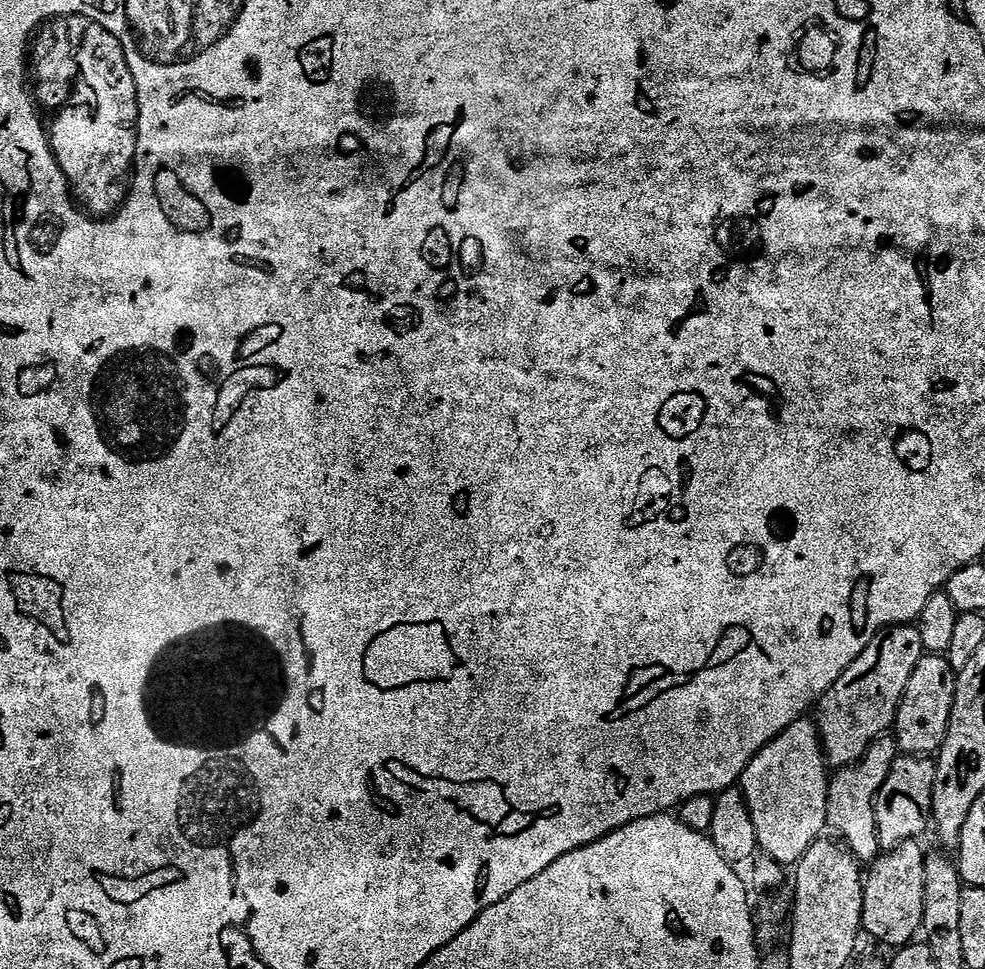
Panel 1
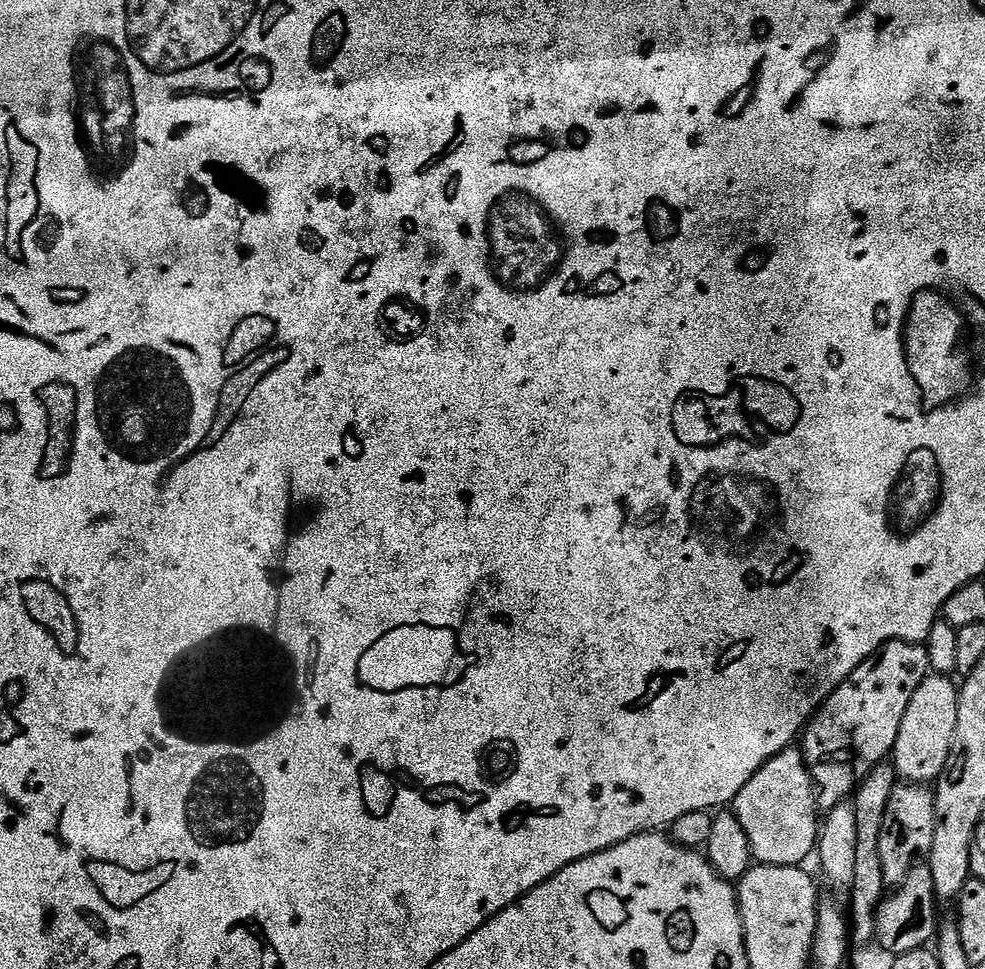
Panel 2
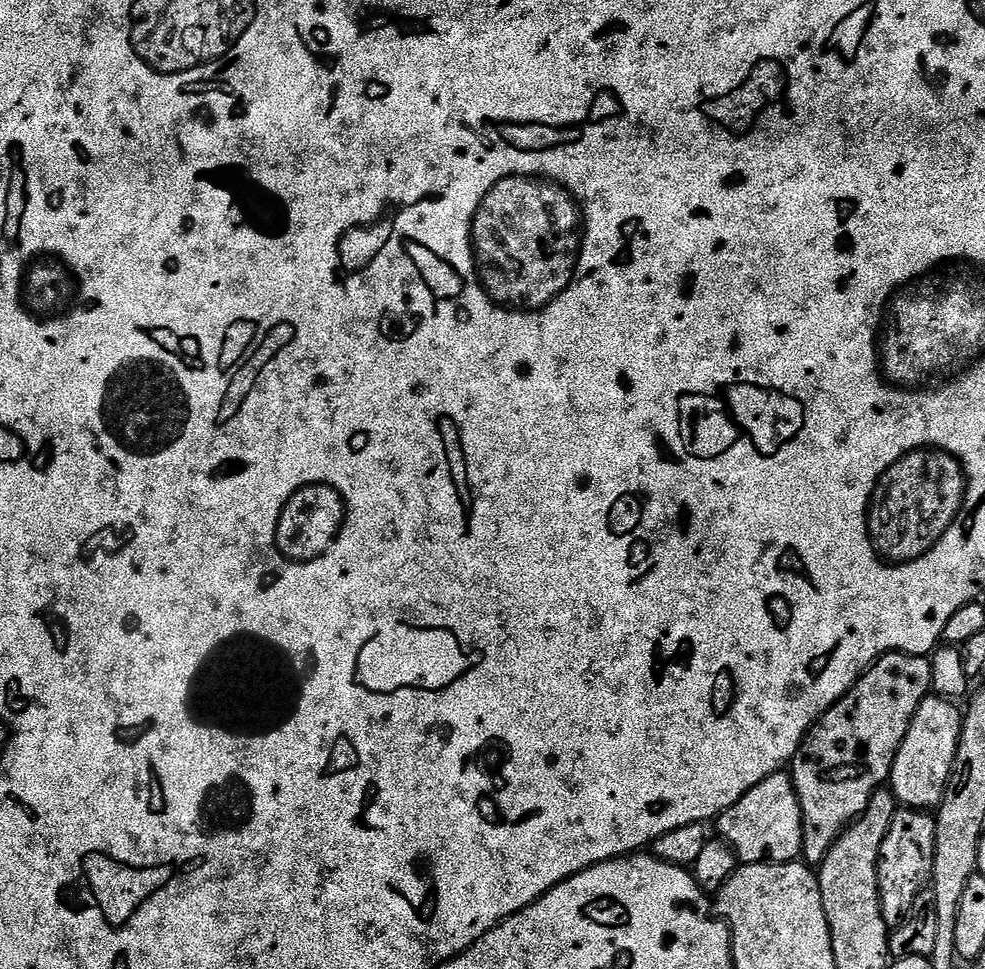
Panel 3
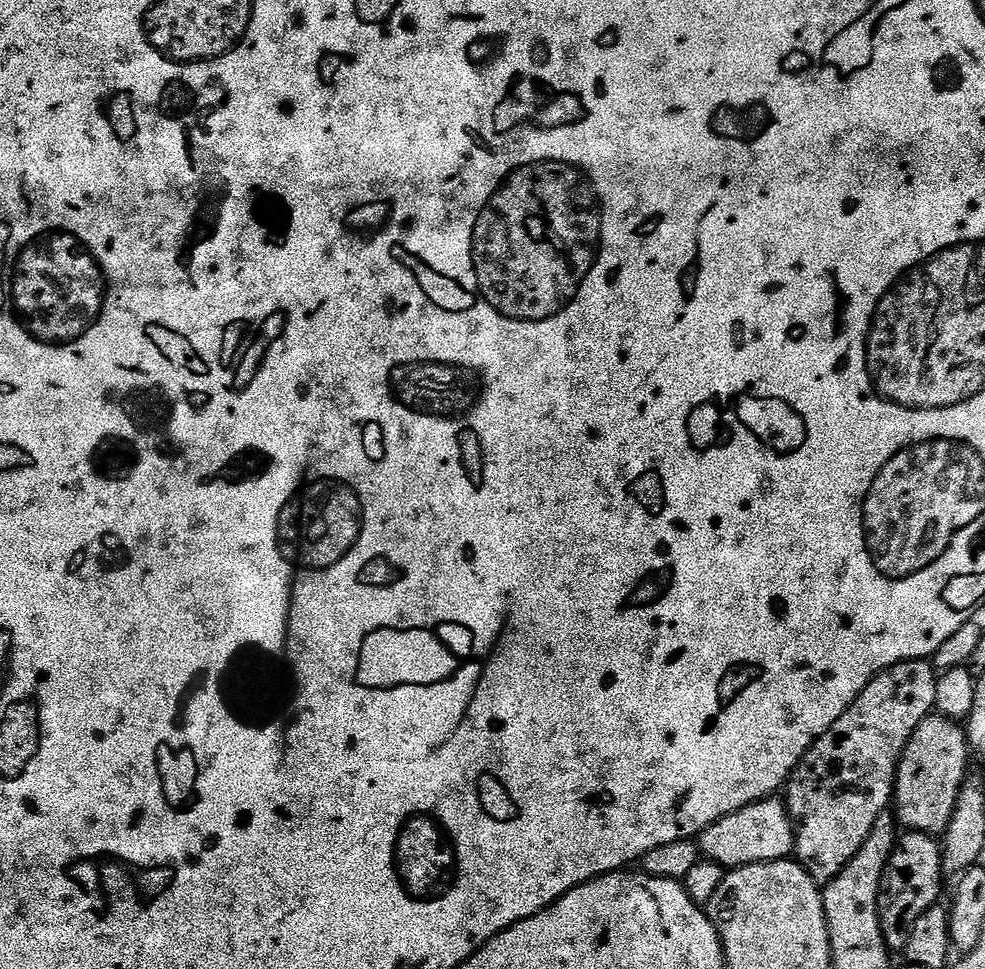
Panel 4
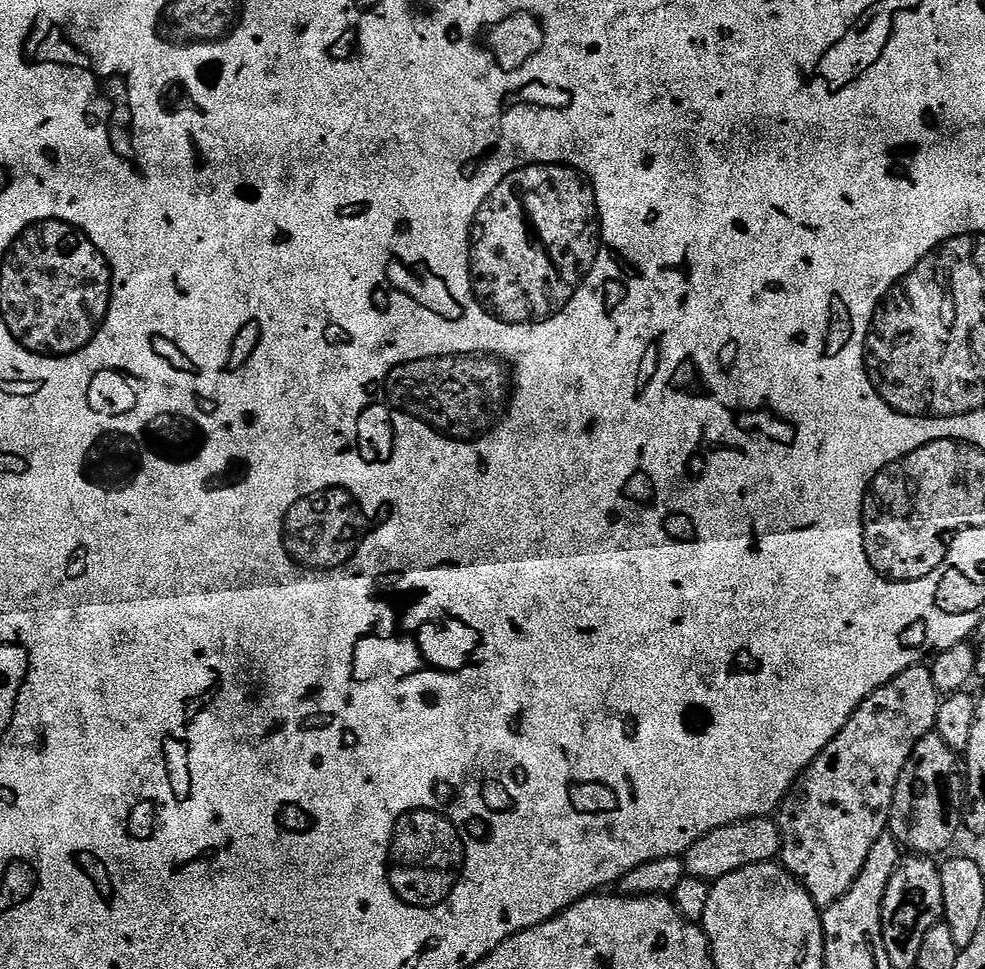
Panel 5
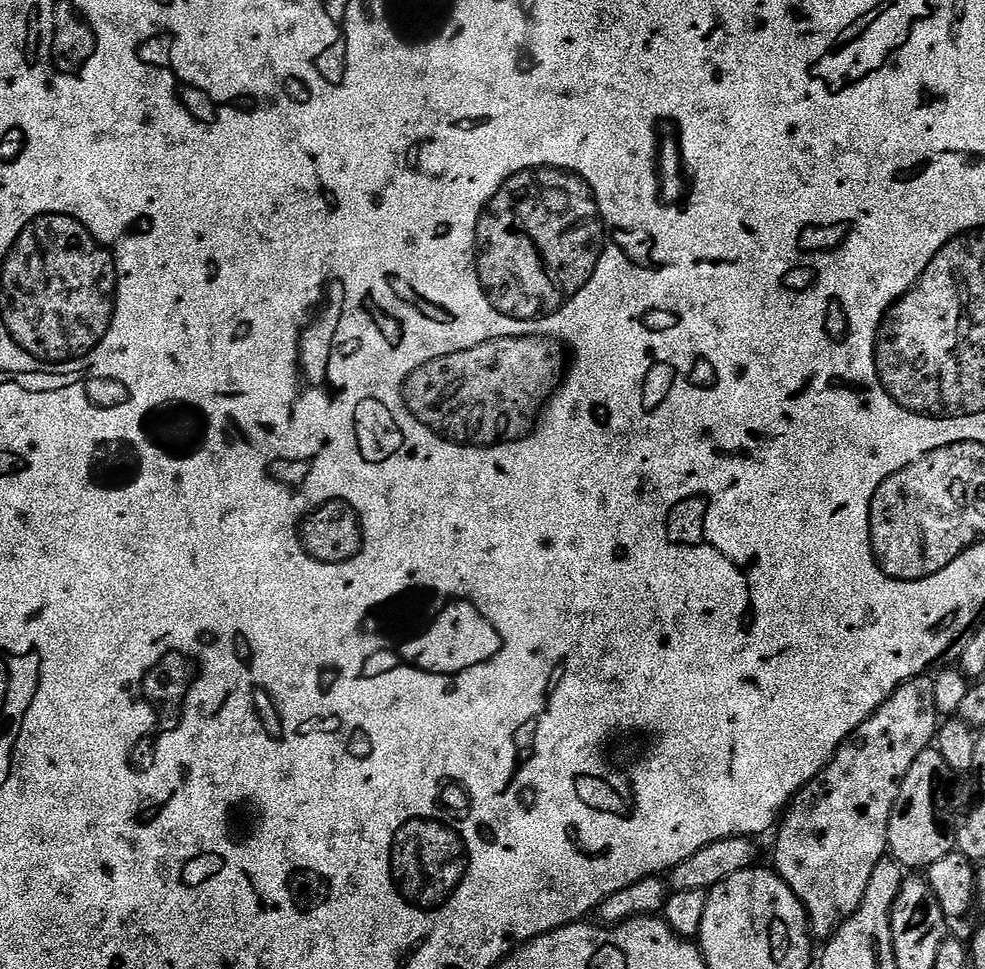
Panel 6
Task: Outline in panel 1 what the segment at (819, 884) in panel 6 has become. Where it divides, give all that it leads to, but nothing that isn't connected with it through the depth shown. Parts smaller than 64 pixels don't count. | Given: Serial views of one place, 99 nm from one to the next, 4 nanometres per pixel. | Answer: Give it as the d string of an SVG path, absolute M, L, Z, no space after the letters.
M915 623L881 628L880 633L870 642L870 646L866 646L866 650L862 650L862 654L858 654L858 658L850 662L850 666L846 666L842 678L838 678L838 682L834 682L830 690L826 690L824 697L815 705L814 723L820 732L820 744L824 748L827 763L833 769L857 764L866 754L869 746L895 725L902 694L906 694L906 682L910 682L910 674L914 674L914 666L918 666L918 662L925 654L922 634Z

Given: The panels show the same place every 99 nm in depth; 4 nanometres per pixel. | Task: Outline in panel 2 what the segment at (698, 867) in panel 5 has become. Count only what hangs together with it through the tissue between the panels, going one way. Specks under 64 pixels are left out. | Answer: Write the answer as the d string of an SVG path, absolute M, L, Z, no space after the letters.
M799 747L782 750L770 758L770 762L763 764L750 778L750 782L738 790L730 808L742 824L742 830L746 830L756 864L800 866L811 852L813 855L817 851L816 789Z

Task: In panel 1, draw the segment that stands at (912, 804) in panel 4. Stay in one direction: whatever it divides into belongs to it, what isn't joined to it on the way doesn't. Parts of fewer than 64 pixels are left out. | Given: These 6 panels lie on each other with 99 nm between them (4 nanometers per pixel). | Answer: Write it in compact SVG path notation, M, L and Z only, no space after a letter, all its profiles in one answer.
M925 654L918 666L914 666L914 674L910 674L910 682L906 682L906 694L902 694L894 725L894 739L901 753L919 754L925 758L939 753L950 726L957 675L944 654Z

